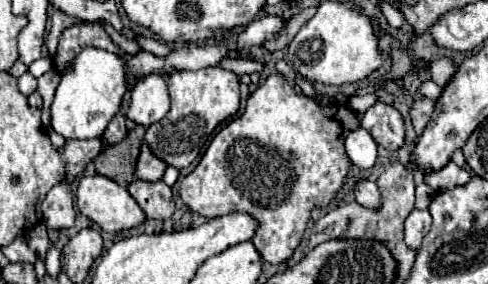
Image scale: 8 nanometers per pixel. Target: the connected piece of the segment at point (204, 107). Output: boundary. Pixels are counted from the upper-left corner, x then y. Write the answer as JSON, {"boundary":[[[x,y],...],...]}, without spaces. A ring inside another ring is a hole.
{"boundary":[[[223,68],[205,70],[179,70],[167,76],[171,110],[163,120],[151,124],[145,134],[145,142],[165,164],[175,168],[187,168],[203,150],[213,130],[237,114],[239,110],[239,78]]]}

